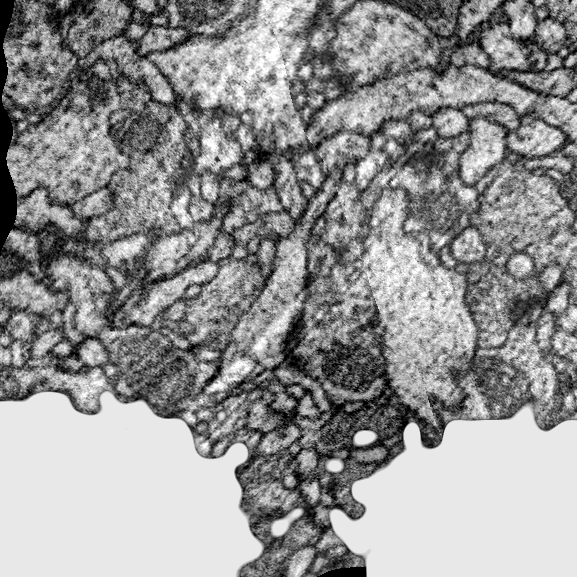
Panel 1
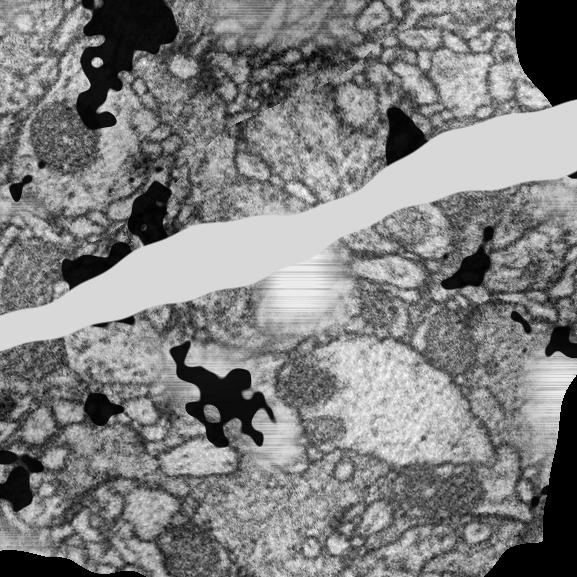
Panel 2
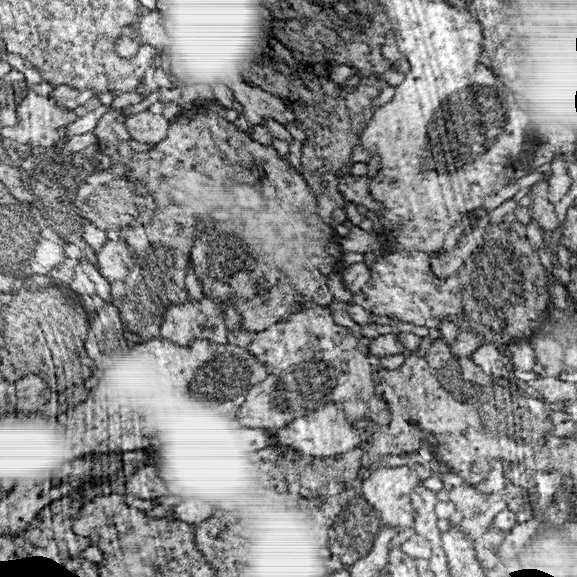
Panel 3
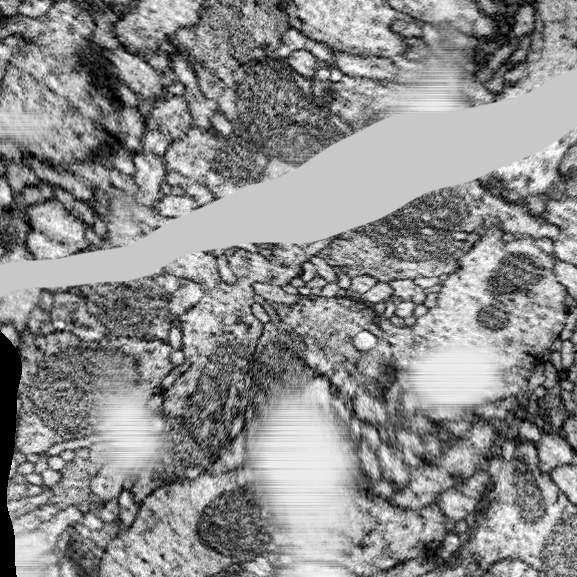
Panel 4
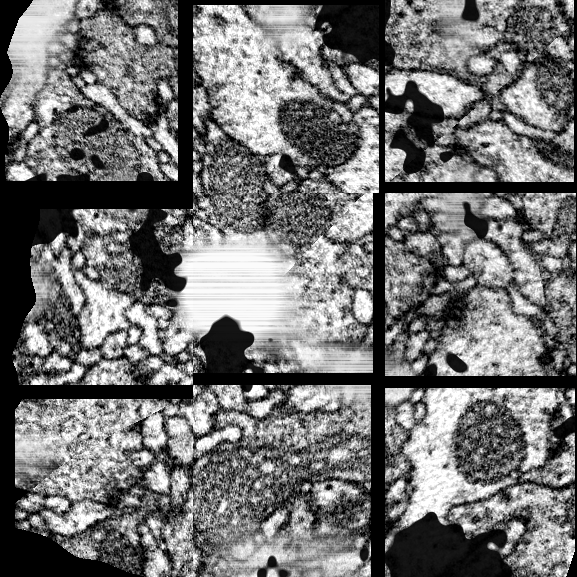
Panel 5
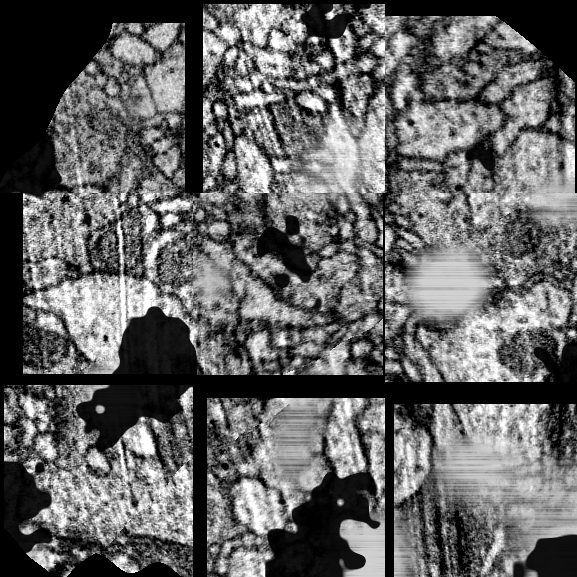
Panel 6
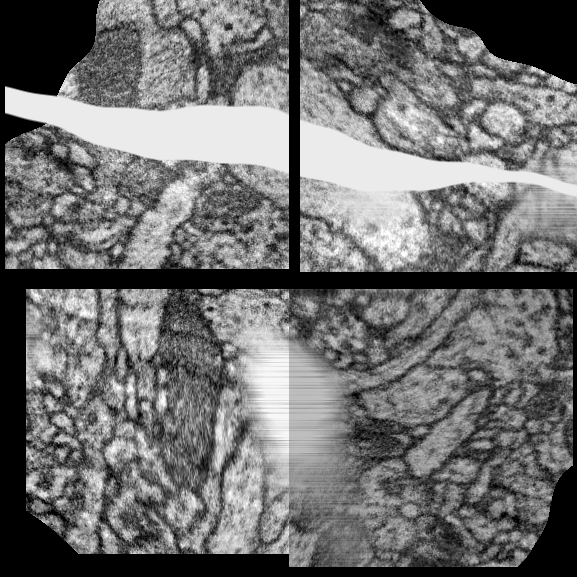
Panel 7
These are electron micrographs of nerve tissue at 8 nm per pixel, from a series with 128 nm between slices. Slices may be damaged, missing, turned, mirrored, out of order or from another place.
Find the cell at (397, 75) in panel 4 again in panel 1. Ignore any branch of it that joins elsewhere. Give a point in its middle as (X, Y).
(271, 60)

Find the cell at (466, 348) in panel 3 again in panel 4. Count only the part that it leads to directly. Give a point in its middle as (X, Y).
(554, 450)

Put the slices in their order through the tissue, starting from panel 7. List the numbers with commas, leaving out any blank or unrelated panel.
7, 1, 6, 2, 3, 5, 4

